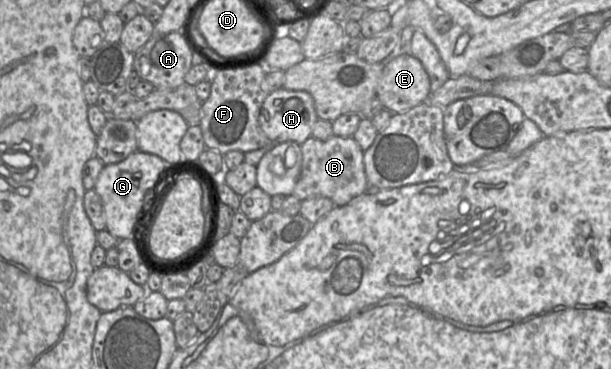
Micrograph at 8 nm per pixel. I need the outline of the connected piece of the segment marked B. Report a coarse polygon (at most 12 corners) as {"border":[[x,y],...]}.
{"border":[[309,137],[292,193],[343,206],[369,190],[353,137]]}

